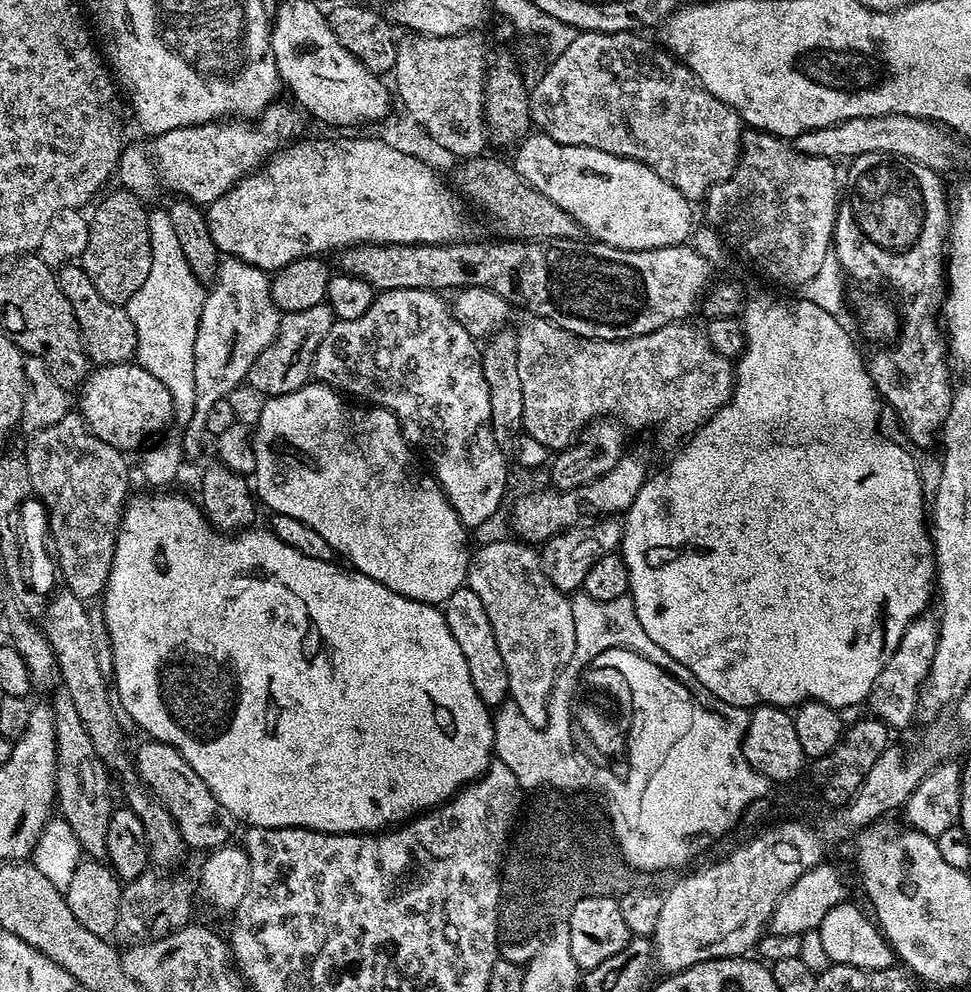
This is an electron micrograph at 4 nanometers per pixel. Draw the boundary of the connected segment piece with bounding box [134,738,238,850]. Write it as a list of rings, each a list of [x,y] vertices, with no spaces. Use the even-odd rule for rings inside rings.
[[[151,738],[143,742],[145,744],[134,752],[135,775],[140,775],[139,783],[168,807],[174,822],[180,827],[185,845],[189,849],[211,850],[229,843],[238,821],[230,814],[230,810],[226,810],[226,806],[222,806],[222,802],[218,802],[218,798],[214,798],[210,786],[198,778],[190,762],[186,762],[186,758],[182,758],[172,744],[163,744]]]

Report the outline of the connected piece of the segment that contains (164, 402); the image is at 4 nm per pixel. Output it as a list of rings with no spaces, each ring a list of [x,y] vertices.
[[[139,362],[126,364],[105,364],[89,371],[88,377],[78,389],[80,395],[79,415],[84,417],[88,430],[102,442],[119,448],[121,452],[131,453],[131,448],[145,447],[147,436],[155,434],[173,419],[170,390],[150,374]]]

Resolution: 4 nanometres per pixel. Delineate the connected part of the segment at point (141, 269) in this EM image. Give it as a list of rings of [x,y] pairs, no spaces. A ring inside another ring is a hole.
[[[117,190],[112,192],[93,212],[90,212],[89,237],[86,250],[81,254],[78,261],[80,267],[86,270],[90,282],[98,289],[98,294],[106,298],[106,302],[127,305],[128,299],[134,295],[146,282],[146,274],[150,274],[150,226],[148,225],[149,209],[144,208],[145,201],[136,196],[133,192]]]

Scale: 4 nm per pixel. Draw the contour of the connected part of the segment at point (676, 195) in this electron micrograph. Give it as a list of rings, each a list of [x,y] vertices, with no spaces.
[[[543,134],[525,136],[515,152],[516,173],[534,190],[546,194],[550,202],[562,206],[593,240],[637,252],[682,244],[693,235],[693,201],[642,162],[586,146],[554,142],[554,138]]]

